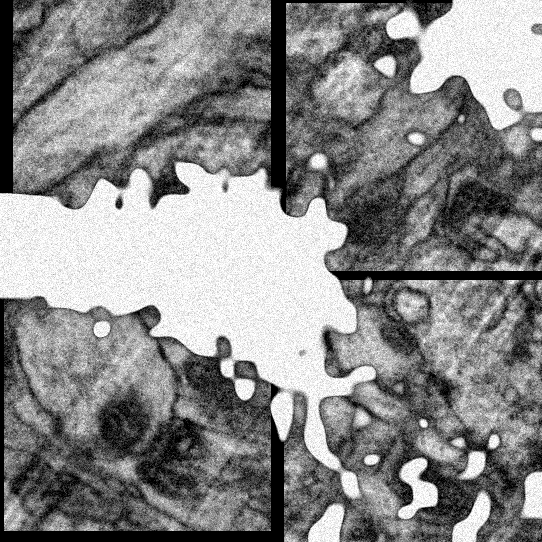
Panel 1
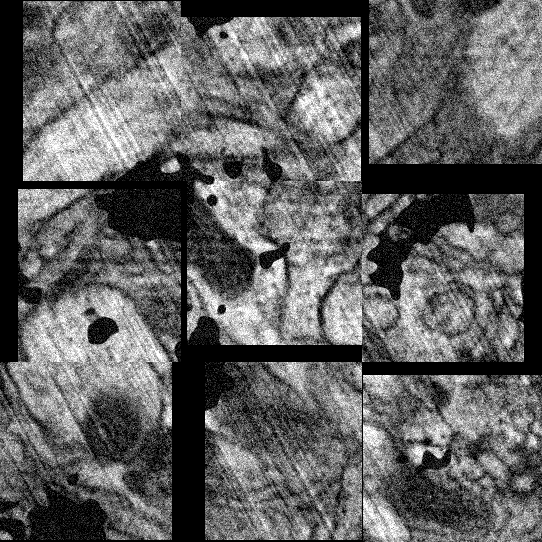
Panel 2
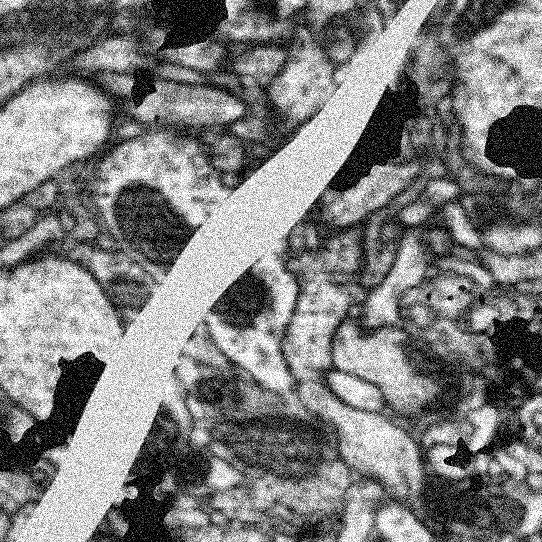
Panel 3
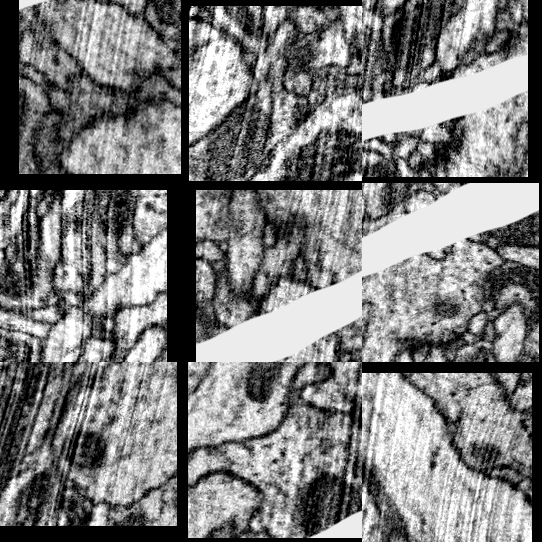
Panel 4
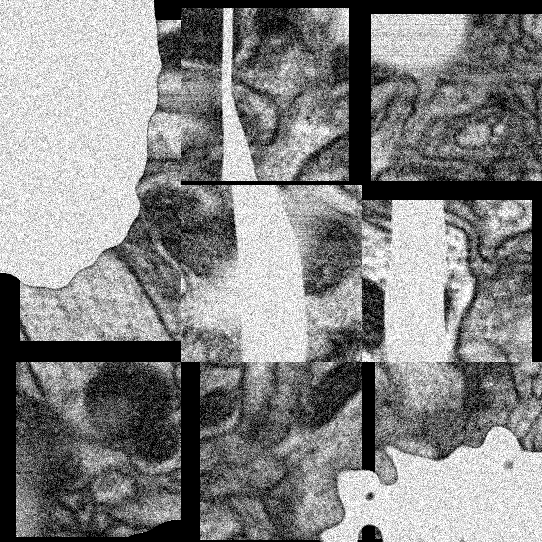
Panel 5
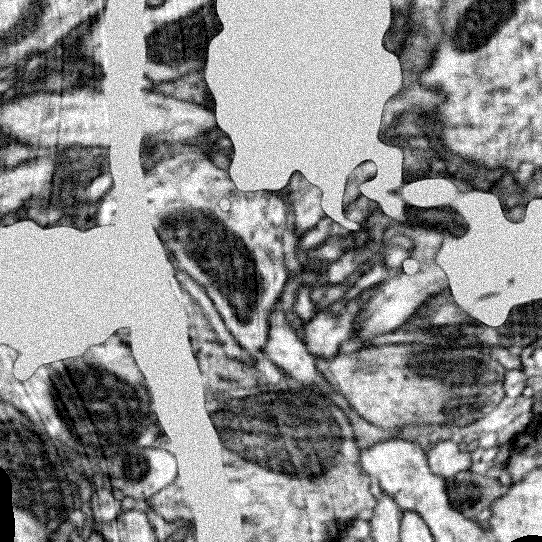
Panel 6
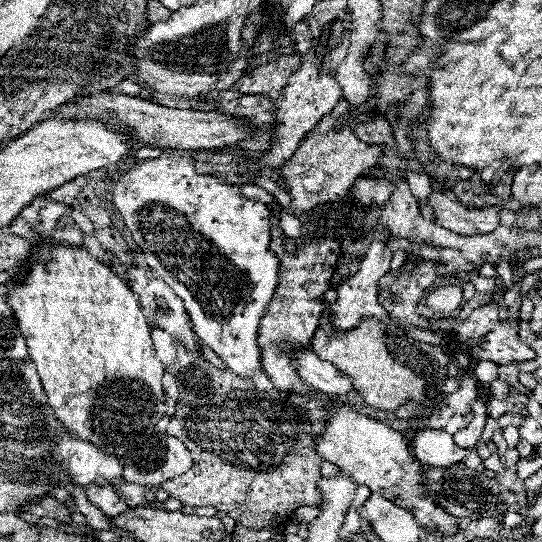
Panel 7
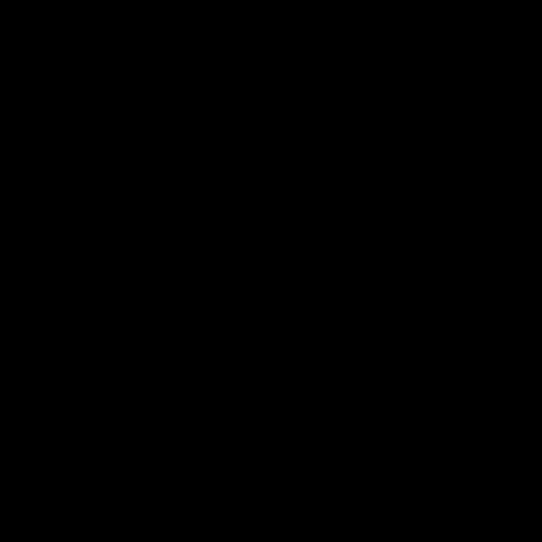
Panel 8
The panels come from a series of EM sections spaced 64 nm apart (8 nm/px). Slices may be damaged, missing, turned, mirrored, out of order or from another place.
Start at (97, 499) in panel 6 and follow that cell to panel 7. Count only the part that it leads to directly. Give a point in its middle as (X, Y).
(104, 499)

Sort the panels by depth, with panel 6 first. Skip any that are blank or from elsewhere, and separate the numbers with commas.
6, 5, 7, 3, 2, 1, 4

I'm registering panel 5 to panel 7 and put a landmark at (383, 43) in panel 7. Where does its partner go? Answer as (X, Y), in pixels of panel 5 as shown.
(270, 421)

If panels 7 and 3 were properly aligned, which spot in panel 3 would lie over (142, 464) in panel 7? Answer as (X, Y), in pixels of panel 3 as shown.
(176, 480)

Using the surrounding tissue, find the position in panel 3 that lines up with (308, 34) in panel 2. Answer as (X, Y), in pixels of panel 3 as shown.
(293, 7)

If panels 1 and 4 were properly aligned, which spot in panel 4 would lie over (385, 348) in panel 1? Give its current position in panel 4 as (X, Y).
(200, 533)

